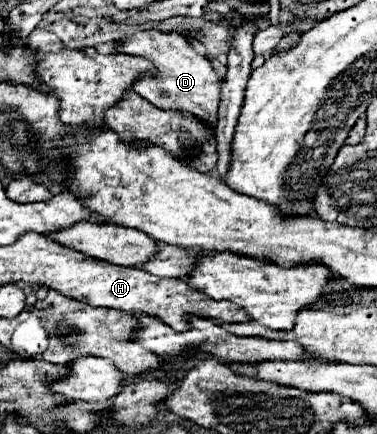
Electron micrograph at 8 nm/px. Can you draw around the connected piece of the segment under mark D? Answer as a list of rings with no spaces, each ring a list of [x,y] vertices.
[[[157,29],[137,31],[131,37],[119,39],[115,51],[123,51],[129,55],[145,57],[153,63],[155,73],[147,73],[139,77],[131,89],[151,101],[157,107],[177,109],[183,113],[191,113],[199,117],[201,121],[207,121],[211,125],[217,123],[217,107],[219,107],[219,89],[221,89],[221,77],[215,75],[213,65],[207,57],[199,55],[193,45],[179,33],[161,33]]]

